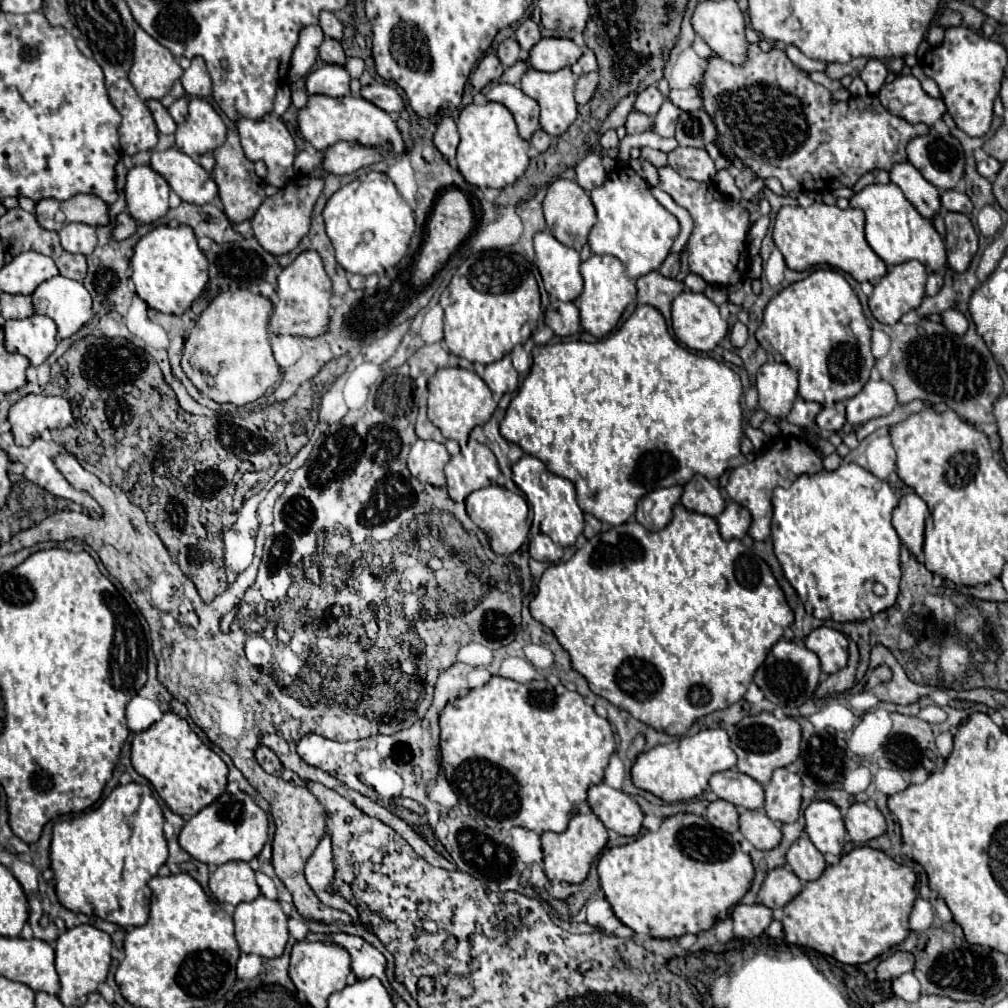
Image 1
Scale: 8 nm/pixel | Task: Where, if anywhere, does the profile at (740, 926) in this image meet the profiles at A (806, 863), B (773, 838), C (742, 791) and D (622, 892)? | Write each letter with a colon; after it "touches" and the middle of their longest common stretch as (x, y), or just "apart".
A: apart
B: apart
C: apart
D: touches (732, 908)

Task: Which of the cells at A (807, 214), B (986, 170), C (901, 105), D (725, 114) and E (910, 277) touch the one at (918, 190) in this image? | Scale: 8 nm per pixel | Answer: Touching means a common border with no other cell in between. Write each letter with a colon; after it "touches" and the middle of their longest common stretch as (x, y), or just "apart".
A: apart
B: apart
C: apart
D: touches (896, 163)
E: apart

